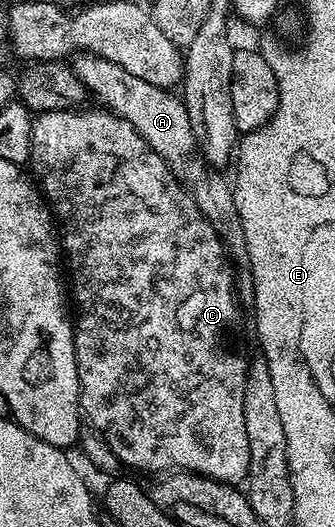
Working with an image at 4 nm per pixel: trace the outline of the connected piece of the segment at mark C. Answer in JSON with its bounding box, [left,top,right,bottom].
[28,109,251,485]

